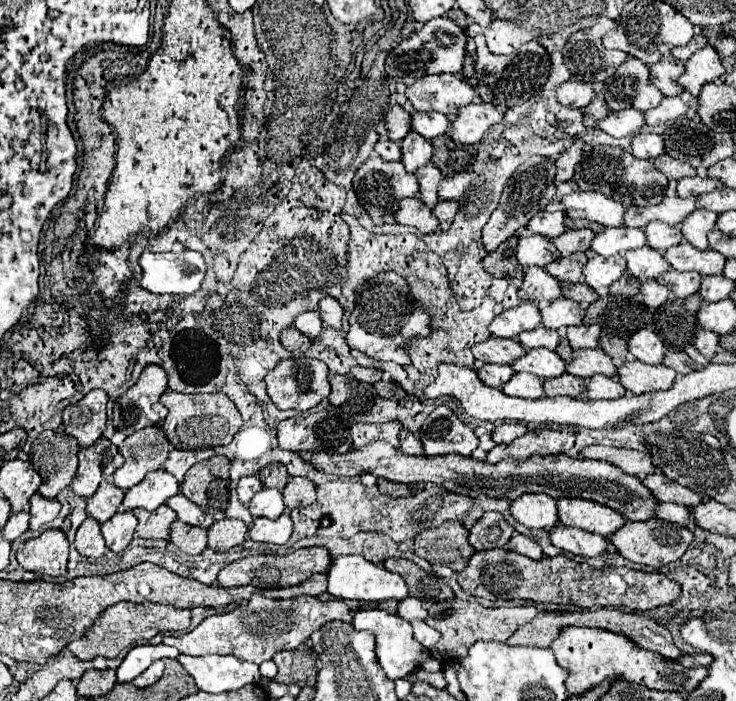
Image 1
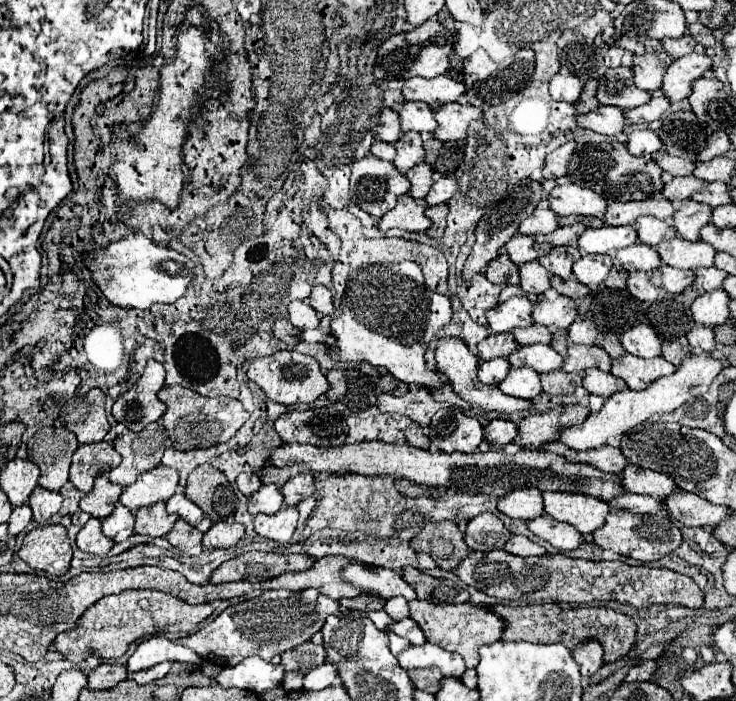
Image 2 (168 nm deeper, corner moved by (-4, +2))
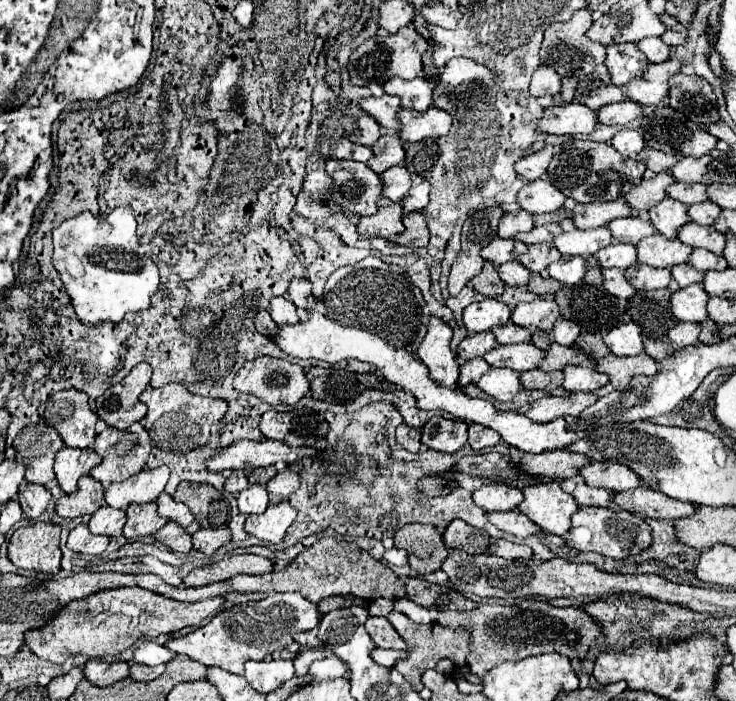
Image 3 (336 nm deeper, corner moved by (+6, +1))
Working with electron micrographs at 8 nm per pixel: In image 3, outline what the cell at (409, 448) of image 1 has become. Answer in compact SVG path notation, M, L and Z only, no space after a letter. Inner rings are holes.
M400 424L396 428L396 440L408 452L418 452L420 450L420 430L418 428L412 428L408 424Z

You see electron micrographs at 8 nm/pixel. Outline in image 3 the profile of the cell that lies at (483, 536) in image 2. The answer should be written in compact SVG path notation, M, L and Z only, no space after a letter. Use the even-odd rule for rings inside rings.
M454 520L452 524L448 524L442 538L448 548L458 548L468 554L488 552L488 544L490 544L490 536L484 530L478 530L466 524L464 520Z

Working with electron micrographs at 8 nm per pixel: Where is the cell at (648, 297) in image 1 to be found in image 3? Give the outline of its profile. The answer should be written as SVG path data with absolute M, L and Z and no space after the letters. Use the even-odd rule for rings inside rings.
M618 268L602 270L602 276L604 276L604 288L606 288L612 296L618 296L618 298L632 298L632 294L636 292Z

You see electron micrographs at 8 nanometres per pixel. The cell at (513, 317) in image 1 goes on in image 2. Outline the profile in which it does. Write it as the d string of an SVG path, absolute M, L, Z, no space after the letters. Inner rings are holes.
M512 297L496 309L490 309L486 319L492 333L512 333L518 327L530 327L534 323L532 303L526 297Z

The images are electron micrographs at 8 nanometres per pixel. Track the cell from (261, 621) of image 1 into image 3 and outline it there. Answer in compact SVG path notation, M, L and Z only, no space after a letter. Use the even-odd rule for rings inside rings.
M272 592L268 598L248 604L238 604L228 610L222 610L216 614L206 626L180 636L180 638L168 638L166 648L178 654L186 654L188 658L204 664L204 666L218 666L230 674L244 674L244 662L248 660L264 660L266 654L272 654L274 650L282 650L288 646L296 632L306 632L318 626L320 612L316 604L308 602L298 592L294 594L278 594Z

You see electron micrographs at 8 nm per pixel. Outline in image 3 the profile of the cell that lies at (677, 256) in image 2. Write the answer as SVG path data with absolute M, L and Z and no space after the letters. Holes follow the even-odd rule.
M652 234L648 238L642 238L636 244L636 250L638 250L638 260L642 264L656 268L672 268L676 264L688 262L692 246L682 244L678 238L668 240L660 234Z

